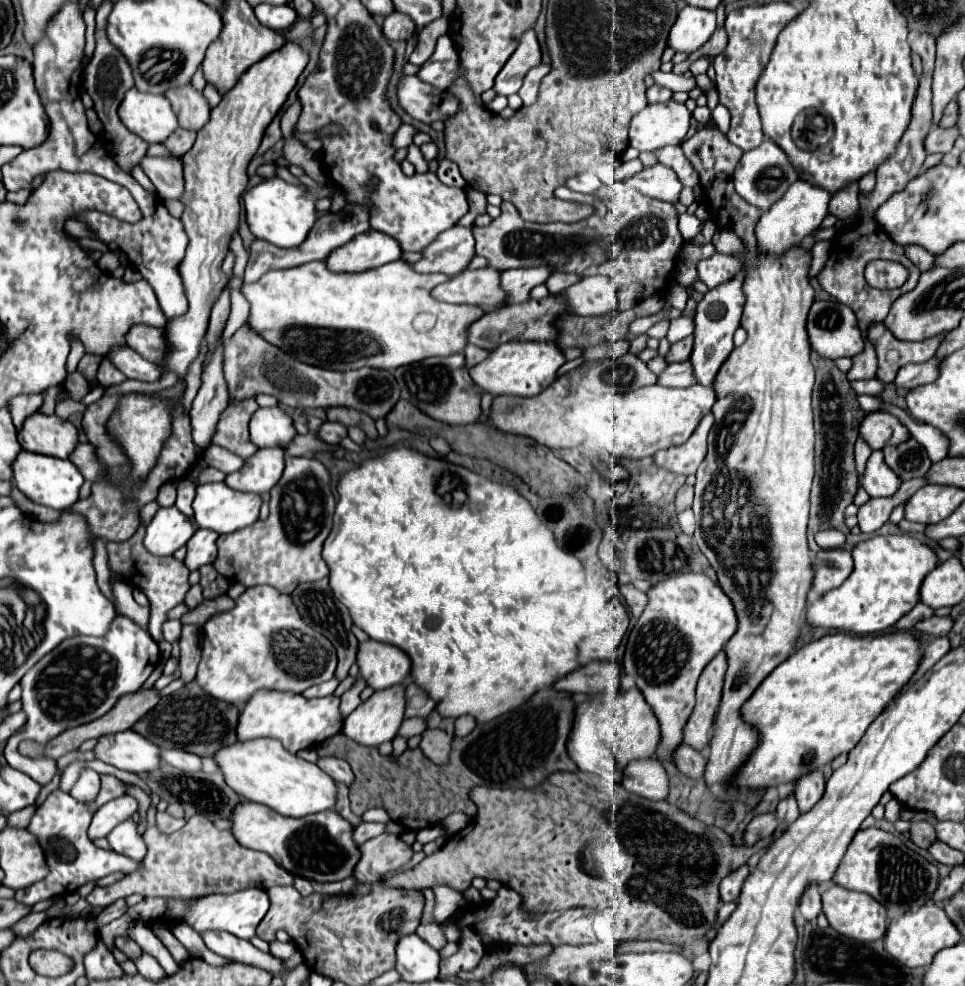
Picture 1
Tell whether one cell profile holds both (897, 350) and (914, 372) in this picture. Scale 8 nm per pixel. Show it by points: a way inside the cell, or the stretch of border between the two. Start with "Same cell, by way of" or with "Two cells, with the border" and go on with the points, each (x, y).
Two cells, with the border (894, 384), (895, 377), (901, 367), (907, 366), (909, 363), (924, 363), (935, 356)

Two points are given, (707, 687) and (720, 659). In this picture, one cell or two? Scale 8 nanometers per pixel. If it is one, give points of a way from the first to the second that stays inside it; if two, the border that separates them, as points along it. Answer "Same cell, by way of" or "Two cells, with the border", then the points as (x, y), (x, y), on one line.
Same cell, by way of (704, 679), (717, 675)

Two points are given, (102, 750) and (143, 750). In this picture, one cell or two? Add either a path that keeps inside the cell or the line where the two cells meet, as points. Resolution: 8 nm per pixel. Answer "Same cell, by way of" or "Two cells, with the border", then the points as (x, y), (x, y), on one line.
Same cell, by way of (113, 752)

